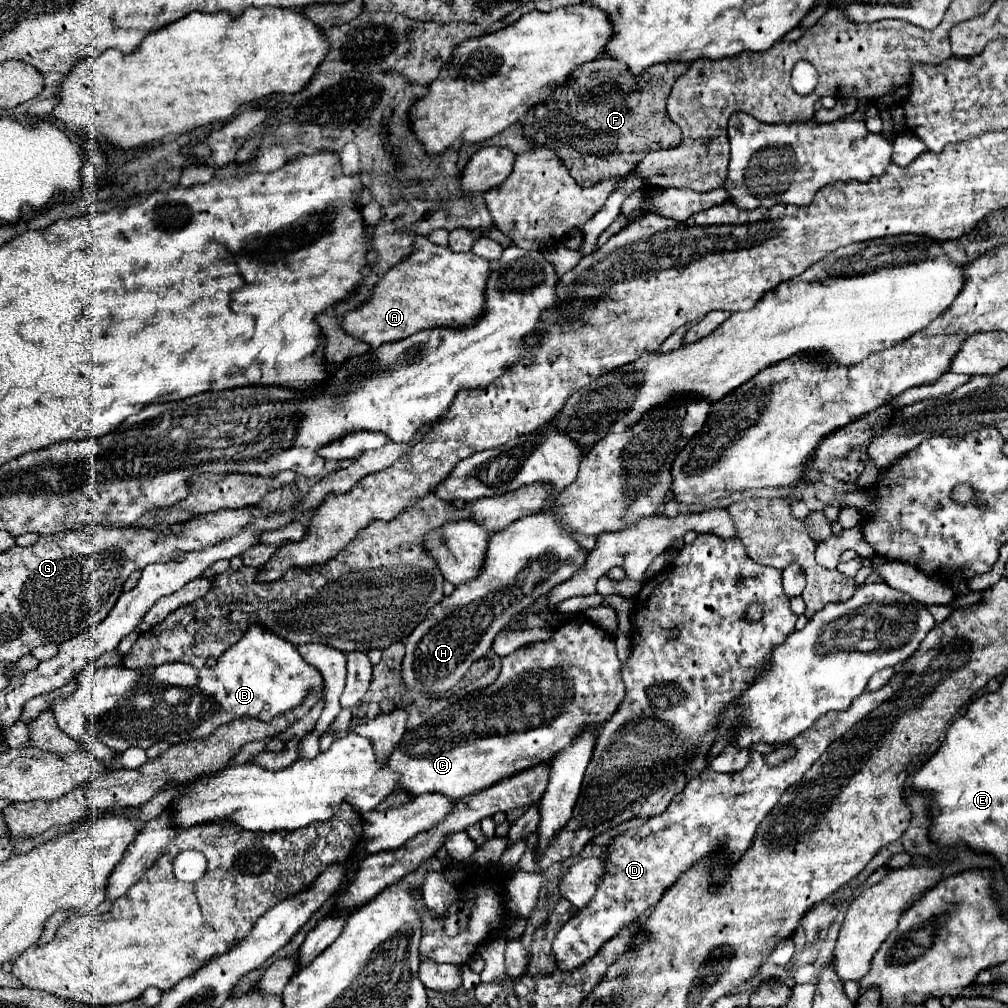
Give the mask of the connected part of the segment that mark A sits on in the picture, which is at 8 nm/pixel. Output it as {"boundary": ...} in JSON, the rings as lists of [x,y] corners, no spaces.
{"boundary":[[[414,236],[414,250],[394,264],[382,280],[374,286],[372,296],[360,308],[348,312],[342,320],[344,332],[350,336],[364,340],[370,346],[380,346],[384,342],[402,340],[418,330],[436,328],[436,326],[468,326],[484,312],[484,284],[490,274],[488,260],[482,260],[474,252],[458,254],[452,252],[448,246],[436,246],[426,236]]]}

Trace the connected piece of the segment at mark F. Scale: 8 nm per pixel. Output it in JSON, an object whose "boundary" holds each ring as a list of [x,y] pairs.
{"boundary":[[[598,58],[574,68],[572,76],[560,84],[552,100],[532,106],[522,122],[522,134],[532,148],[552,148],[562,158],[570,176],[584,188],[596,186],[608,178],[620,178],[634,168],[648,152],[678,146],[682,140],[680,128],[668,120],[666,100],[676,78],[688,70],[688,64],[656,64],[642,76],[634,78],[622,62]]]}

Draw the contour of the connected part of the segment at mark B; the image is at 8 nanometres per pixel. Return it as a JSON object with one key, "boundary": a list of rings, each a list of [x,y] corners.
{"boundary":[[[252,626],[244,636],[224,652],[224,656],[218,658],[214,668],[194,668],[190,664],[164,664],[156,668],[140,670],[128,670],[124,666],[86,666],[84,672],[78,676],[78,688],[76,692],[60,700],[52,706],[52,712],[56,716],[58,726],[68,732],[74,740],[86,742],[86,732],[100,738],[108,748],[122,754],[130,746],[138,748],[150,748],[152,744],[164,740],[168,744],[184,742],[184,740],[198,740],[204,736],[212,736],[216,728],[230,724],[232,720],[240,716],[252,716],[260,722],[268,722],[282,712],[288,712],[296,706],[300,706],[310,692],[320,692],[324,688],[322,674],[312,668],[296,650],[294,644],[288,644],[288,640],[280,640],[274,632],[268,632],[264,626]]]}

